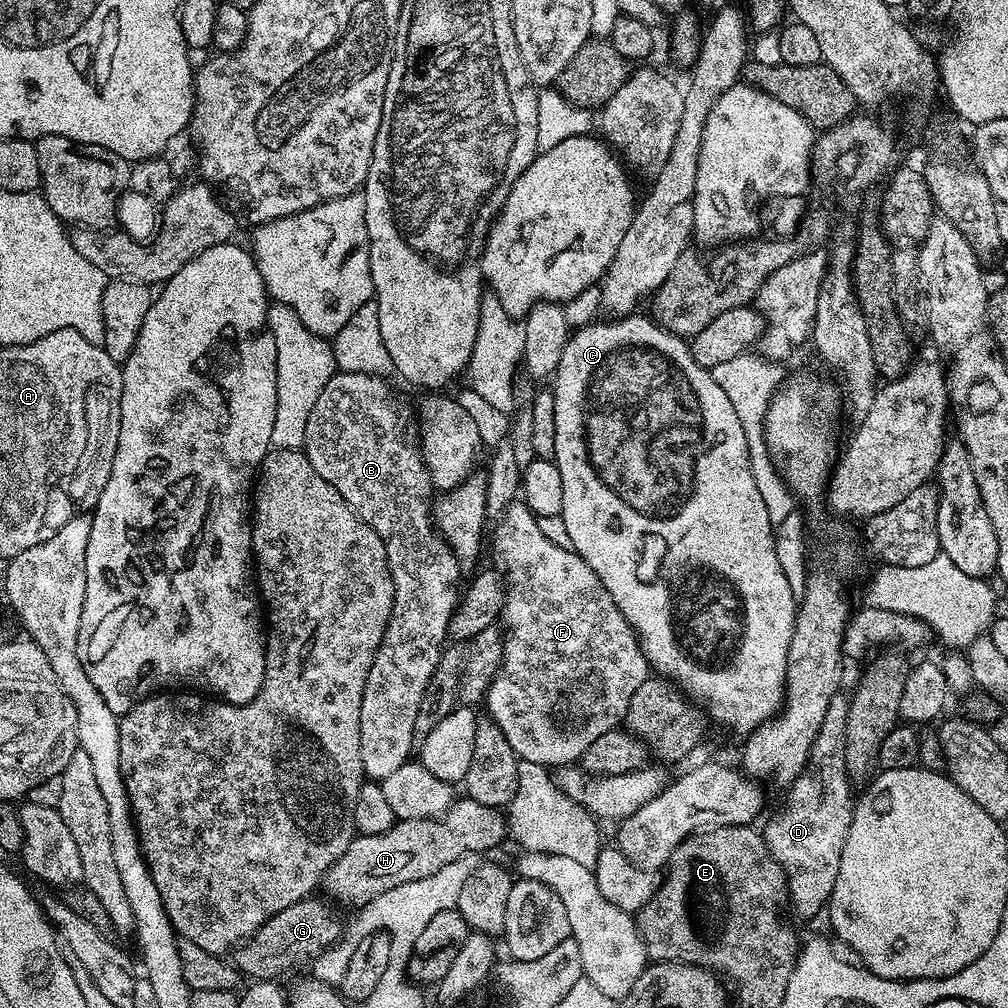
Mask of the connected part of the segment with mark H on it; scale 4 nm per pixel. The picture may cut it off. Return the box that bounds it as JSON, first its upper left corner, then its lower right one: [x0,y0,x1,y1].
[322,798,508,910]

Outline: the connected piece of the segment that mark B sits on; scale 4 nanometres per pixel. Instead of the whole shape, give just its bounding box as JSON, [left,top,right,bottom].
[302,371,462,782]

